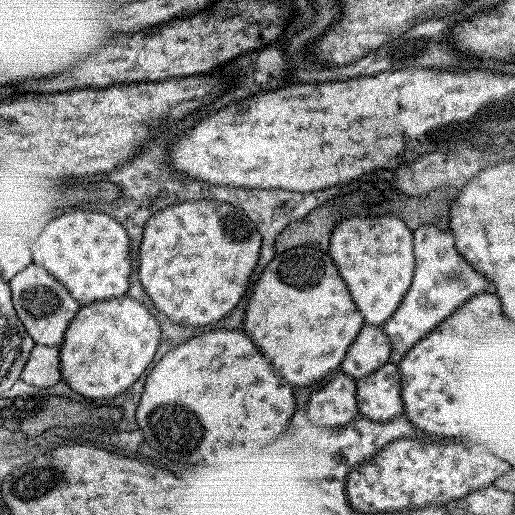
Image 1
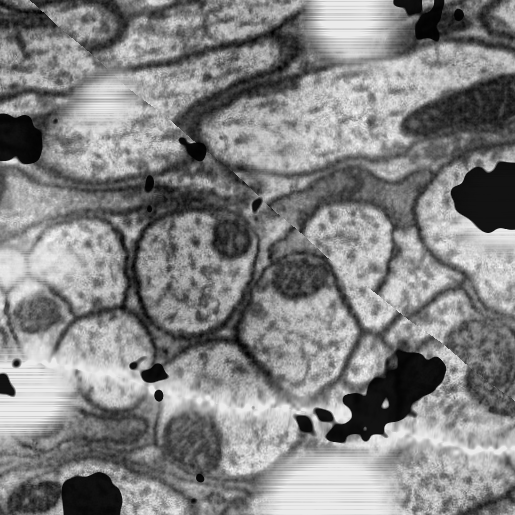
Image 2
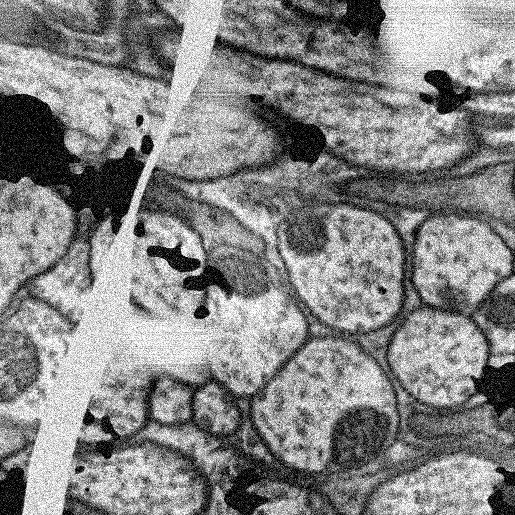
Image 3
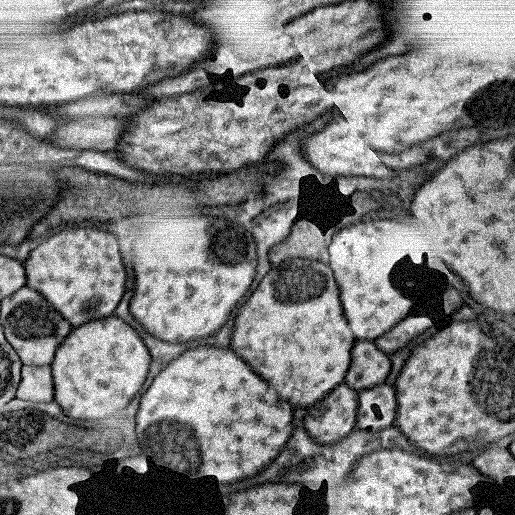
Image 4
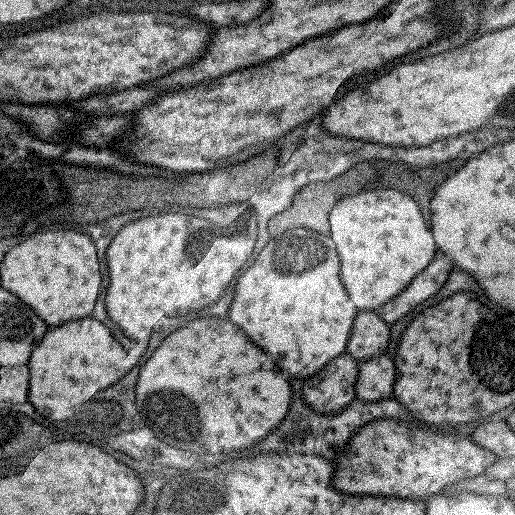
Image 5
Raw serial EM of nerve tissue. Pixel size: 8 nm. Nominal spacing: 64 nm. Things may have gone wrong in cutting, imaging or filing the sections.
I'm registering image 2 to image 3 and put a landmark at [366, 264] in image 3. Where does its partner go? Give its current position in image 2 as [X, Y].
[171, 268]

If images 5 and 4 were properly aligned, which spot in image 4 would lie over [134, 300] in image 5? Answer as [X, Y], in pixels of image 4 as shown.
[156, 300]

